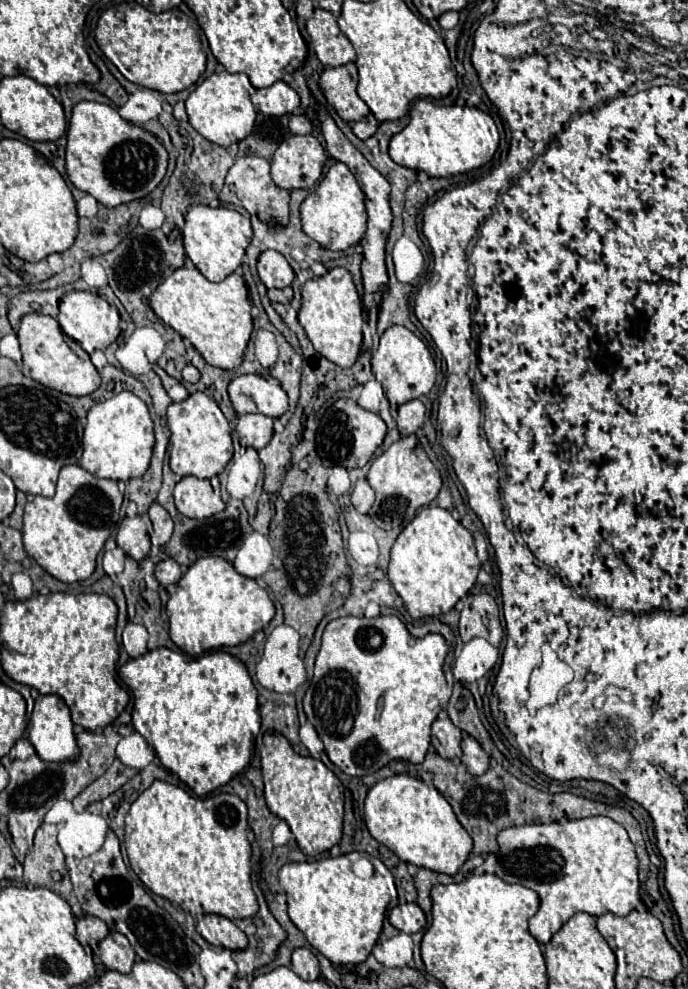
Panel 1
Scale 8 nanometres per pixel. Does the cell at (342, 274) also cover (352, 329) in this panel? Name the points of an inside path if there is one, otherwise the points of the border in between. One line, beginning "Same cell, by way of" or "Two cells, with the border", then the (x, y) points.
Same cell, by way of (346, 278)

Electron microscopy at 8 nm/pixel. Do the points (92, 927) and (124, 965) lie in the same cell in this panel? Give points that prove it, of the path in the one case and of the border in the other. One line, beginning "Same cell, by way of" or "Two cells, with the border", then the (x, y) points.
Two cells, with the border (97, 952), (100, 942), (102, 942), (102, 940), (104, 940), (104, 938), (106, 938), (108, 934), (111, 934), (111, 932)

